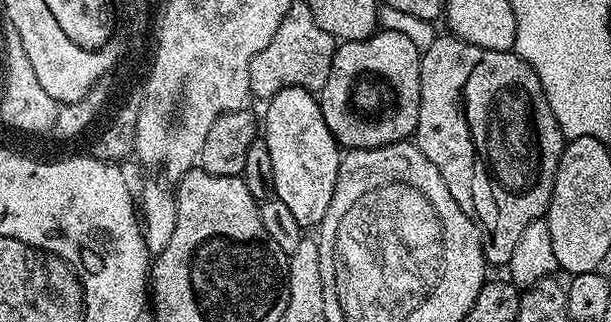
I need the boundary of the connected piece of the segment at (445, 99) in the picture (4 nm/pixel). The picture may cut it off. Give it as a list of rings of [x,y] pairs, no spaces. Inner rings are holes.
[[[451,34],[444,35],[438,35],[431,48],[421,55],[419,122],[413,135],[417,147],[433,162],[441,162],[441,134],[445,134],[445,106],[449,108],[447,112],[463,110],[463,100],[465,104],[469,102],[469,80],[473,80],[477,64],[481,64],[485,56],[504,56],[506,53],[477,47]],[[461,88],[465,90],[463,100]]]

